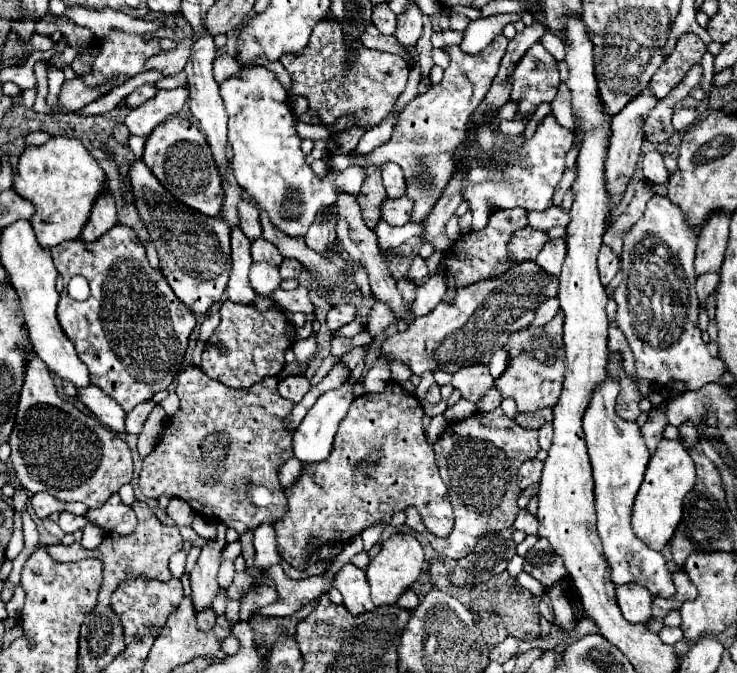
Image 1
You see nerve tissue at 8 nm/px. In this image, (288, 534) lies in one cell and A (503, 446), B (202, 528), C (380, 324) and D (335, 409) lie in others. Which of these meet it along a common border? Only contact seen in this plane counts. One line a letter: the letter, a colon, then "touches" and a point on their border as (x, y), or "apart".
A: touches (449, 502)
B: apart
C: apart
D: touches (333, 437)

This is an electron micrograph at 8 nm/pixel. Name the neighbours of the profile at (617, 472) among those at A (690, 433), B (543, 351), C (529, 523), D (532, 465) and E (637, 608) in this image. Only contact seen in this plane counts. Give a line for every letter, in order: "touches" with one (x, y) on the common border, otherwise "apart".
A: apart
B: apart
C: apart
D: apart
E: touches (638, 584)

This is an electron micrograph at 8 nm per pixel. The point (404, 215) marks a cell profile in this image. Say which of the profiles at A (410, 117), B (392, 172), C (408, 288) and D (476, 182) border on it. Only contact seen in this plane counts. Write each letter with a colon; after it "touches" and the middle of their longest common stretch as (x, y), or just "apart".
A: touches (412, 208)
B: touches (396, 198)
C: apart
D: apart

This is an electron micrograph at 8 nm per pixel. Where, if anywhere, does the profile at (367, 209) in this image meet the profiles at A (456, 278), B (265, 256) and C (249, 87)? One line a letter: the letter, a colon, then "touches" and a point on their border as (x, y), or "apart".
A: apart
B: apart
C: touches (363, 181)

